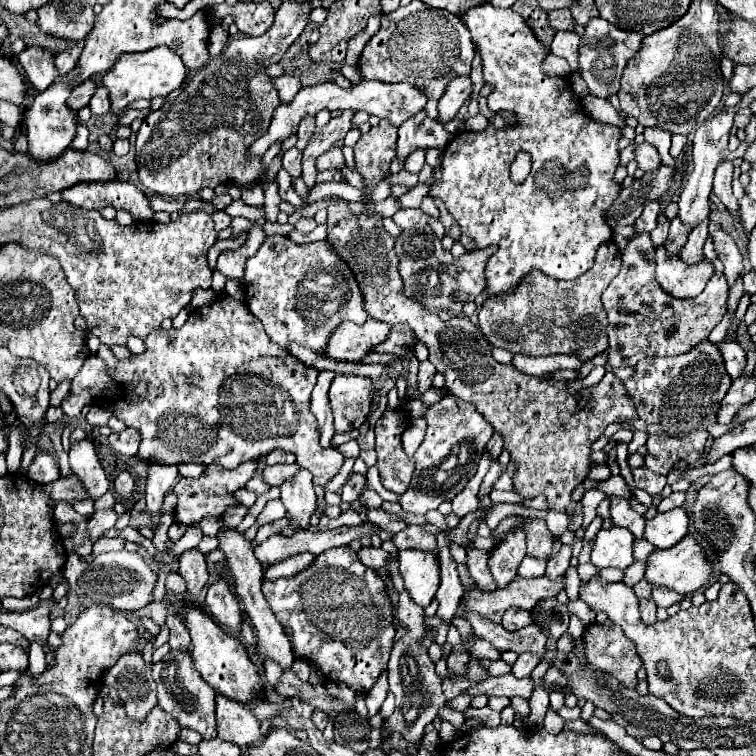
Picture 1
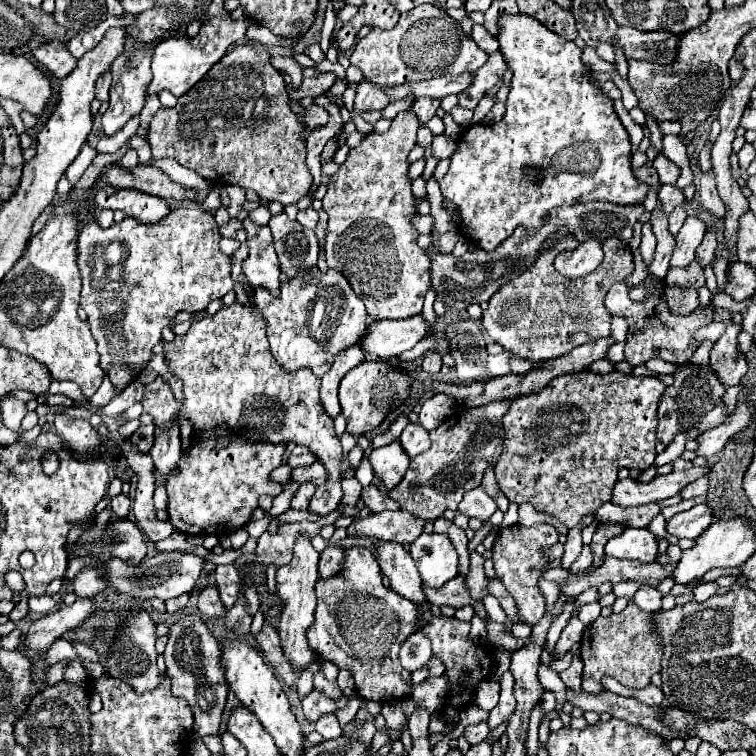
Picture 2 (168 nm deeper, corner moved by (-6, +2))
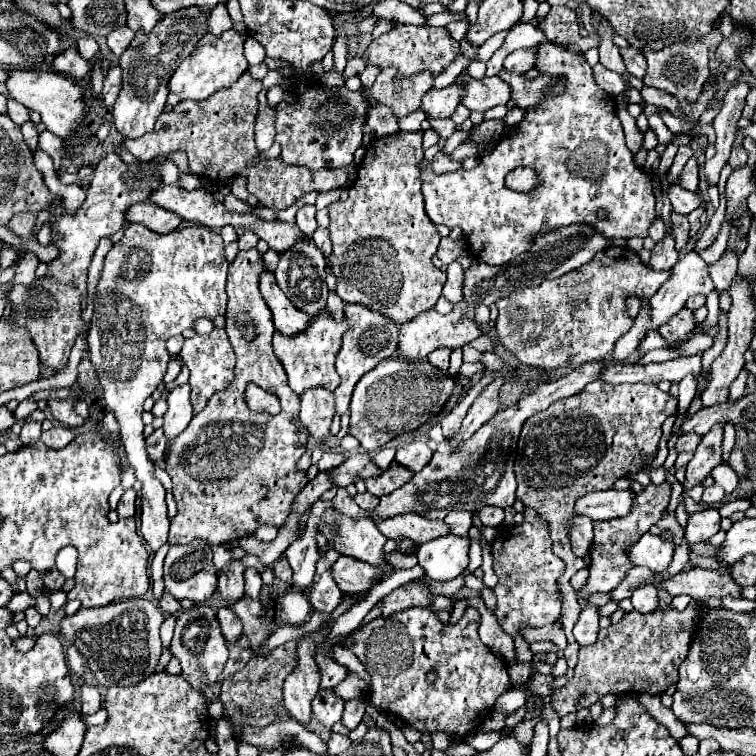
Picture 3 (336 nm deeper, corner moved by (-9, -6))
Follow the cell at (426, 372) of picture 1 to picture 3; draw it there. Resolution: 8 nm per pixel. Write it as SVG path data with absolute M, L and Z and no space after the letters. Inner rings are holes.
M440 348L440 350L434 350L432 354L428 354L428 362L438 368L440 372L446 372L448 370L448 360L450 360L450 352L448 348Z

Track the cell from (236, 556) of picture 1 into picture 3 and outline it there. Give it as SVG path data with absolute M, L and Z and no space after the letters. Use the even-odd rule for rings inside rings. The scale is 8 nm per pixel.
M350 672L346 679L334 687L334 692L344 700L363 698L366 684L357 673Z

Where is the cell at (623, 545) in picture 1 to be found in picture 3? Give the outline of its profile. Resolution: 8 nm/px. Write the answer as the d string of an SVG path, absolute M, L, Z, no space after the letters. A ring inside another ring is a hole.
M646 532L638 542L628 546L628 558L636 566L646 566L652 572L662 572L670 566L674 544L662 542L658 536Z

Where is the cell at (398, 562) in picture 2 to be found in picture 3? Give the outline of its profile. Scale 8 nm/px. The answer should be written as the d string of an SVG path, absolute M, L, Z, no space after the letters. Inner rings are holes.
M330 508L328 514L324 514L324 522L320 522L320 534L324 534L330 546L342 556L368 562L380 568L386 576L396 572L396 568L386 560L386 538L372 520L356 520Z

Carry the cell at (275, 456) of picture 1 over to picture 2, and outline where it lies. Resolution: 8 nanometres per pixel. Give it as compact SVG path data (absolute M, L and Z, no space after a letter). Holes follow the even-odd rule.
M297 445L289 456L287 464L292 468L296 468L310 465L316 460L317 457L313 455L306 446Z

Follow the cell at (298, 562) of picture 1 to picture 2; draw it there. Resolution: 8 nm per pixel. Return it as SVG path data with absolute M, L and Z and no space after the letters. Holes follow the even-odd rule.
M327 546L319 560L319 576L331 578L341 572L341 566L345 562L345 550L339 546Z

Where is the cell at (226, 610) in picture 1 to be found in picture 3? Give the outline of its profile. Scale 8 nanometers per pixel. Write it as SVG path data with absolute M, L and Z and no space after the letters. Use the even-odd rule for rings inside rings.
M232 562L224 574L218 576L218 592L228 602L234 604L244 596L244 566L240 562Z

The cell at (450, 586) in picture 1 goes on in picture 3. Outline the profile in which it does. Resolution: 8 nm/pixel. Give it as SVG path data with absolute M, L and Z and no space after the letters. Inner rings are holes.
M450 512L444 522L450 526L450 534L456 534L456 536L462 536L466 538L468 536L468 530L472 526L472 512Z

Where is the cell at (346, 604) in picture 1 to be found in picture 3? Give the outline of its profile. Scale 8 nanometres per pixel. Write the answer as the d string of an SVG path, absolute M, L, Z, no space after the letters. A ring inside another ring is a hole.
M472 606L466 608L462 620L454 626L442 624L436 612L430 608L406 608L388 618L376 618L366 626L354 630L342 642L342 646L352 650L356 658L366 666L370 674L366 698L372 706L376 706L380 712L402 716L418 732L448 732L452 736L464 738L476 728L476 718L484 718L488 714L488 708L494 706L496 698L510 688L506 662L482 644L478 636L478 626L480 612ZM430 668L436 668L438 672L438 680L434 684L426 682L426 672Z

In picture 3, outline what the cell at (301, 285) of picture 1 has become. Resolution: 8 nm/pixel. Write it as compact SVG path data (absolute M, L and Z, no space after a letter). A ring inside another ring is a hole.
M324 308L320 310L320 314L314 314L308 326L298 334L286 336L286 334L280 334L278 330L274 332L274 354L284 366L288 374L288 384L296 394L302 394L308 386L324 386L326 390L334 390L340 384L340 378L334 370L334 360L340 350L342 336L348 330L350 330L350 322L346 314L340 320L336 320L334 314L328 308Z

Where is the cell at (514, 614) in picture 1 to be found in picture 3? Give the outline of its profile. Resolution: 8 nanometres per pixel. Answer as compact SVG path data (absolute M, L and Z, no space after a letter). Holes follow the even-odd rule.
M524 510L524 524L520 526L504 526L498 530L498 536L492 544L494 556L494 572L498 576L498 584L494 586L494 594L498 600L496 618L502 624L504 632L508 632L514 640L516 656L515 662L529 662L533 653L529 643L519 642L518 630L524 624L542 627L560 616L560 592L556 588L556 578L564 572L564 560L554 556L552 540L548 538L548 528L532 510Z

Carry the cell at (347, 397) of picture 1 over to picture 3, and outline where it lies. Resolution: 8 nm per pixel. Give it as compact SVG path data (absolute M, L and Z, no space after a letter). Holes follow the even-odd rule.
M388 358L364 374L354 388L350 402L350 434L366 452L374 452L402 432L414 430L438 414L454 390L454 380L436 370L426 358L418 362L400 362Z

